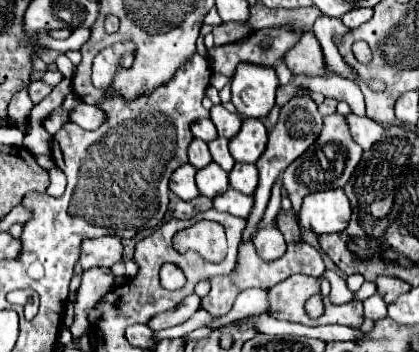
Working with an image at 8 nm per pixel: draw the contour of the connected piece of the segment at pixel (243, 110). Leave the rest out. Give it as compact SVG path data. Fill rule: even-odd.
M241 64L231 78L231 102L241 116L265 118L275 104L277 86L275 68Z

